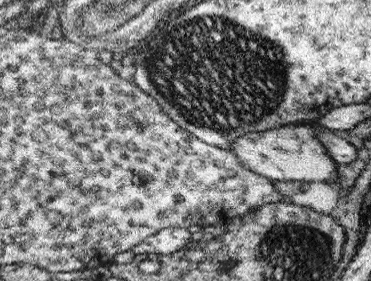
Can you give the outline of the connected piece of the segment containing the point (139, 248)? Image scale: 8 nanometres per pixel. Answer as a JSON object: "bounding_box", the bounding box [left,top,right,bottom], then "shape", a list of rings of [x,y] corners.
{"bounding_box":[131,228,191,255],"shape":[[[166,228],[155,233],[151,237],[147,237],[145,241],[139,245],[135,245],[131,252],[134,254],[158,254],[170,255],[179,250],[184,244],[191,240],[191,233],[186,228]]]}

